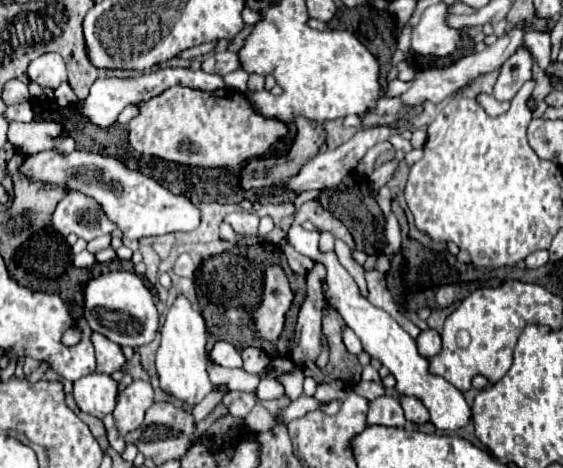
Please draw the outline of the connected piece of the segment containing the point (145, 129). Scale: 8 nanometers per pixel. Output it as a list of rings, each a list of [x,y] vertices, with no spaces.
[[[171,87],[159,97],[139,103],[141,113],[129,123],[129,141],[141,155],[161,157],[191,167],[241,167],[253,157],[269,153],[271,145],[287,133],[277,119],[257,115],[243,93],[219,89],[213,93]]]

